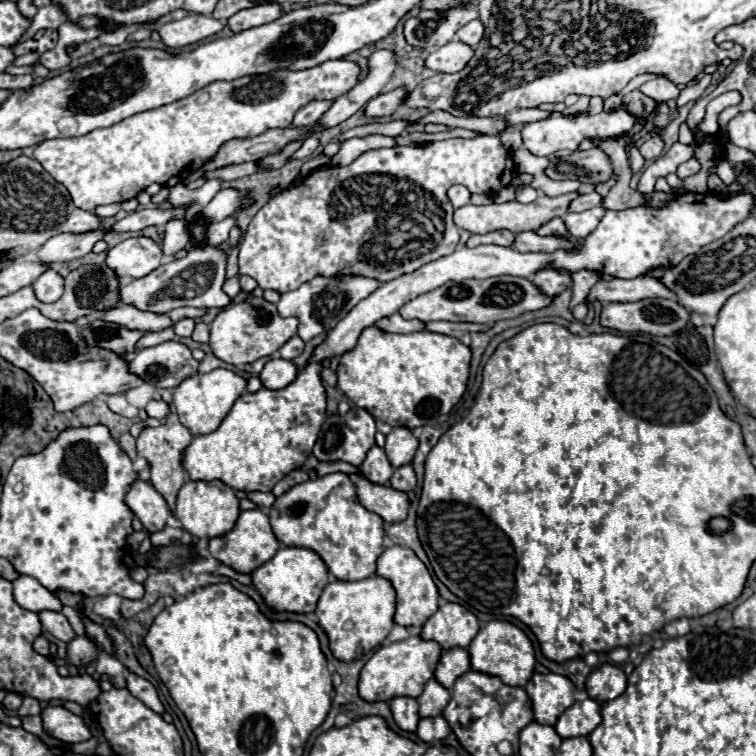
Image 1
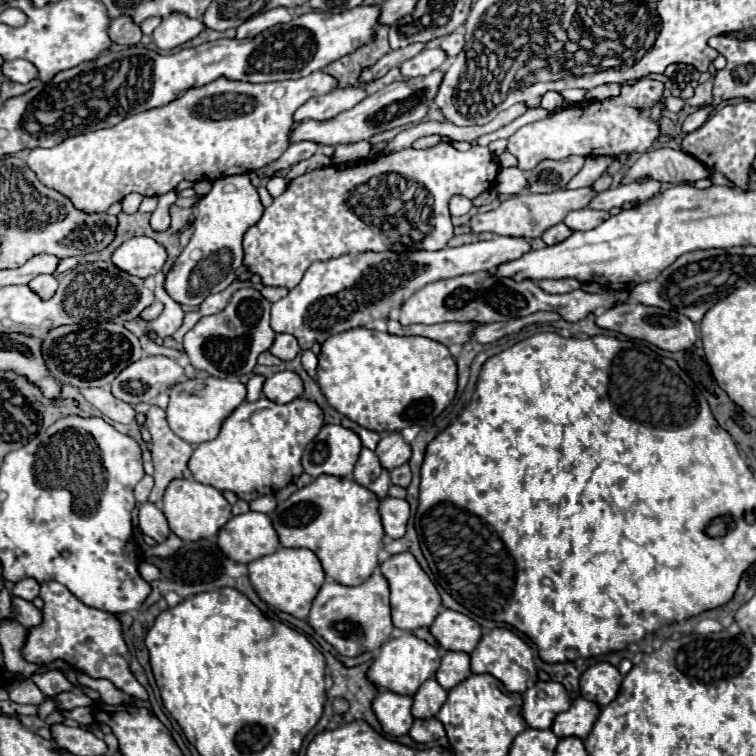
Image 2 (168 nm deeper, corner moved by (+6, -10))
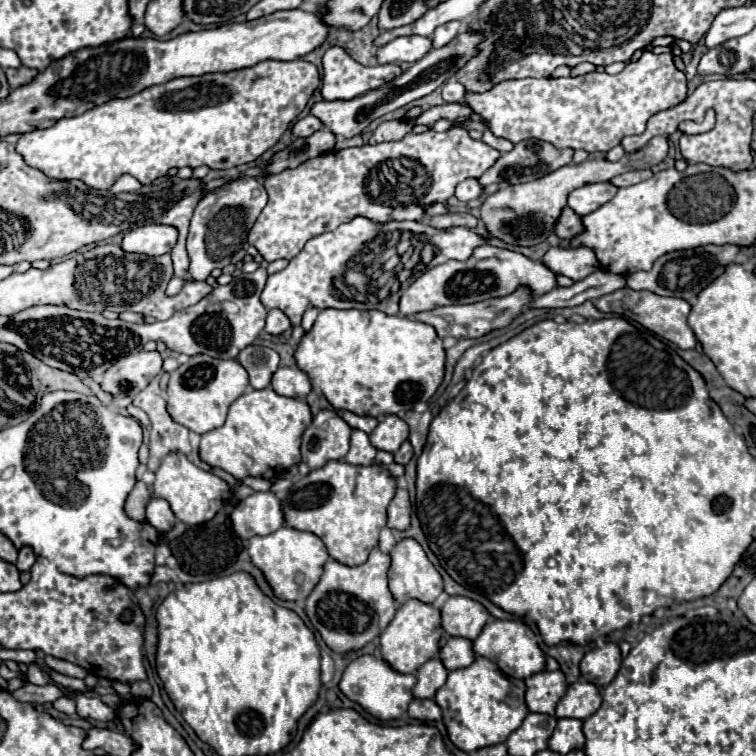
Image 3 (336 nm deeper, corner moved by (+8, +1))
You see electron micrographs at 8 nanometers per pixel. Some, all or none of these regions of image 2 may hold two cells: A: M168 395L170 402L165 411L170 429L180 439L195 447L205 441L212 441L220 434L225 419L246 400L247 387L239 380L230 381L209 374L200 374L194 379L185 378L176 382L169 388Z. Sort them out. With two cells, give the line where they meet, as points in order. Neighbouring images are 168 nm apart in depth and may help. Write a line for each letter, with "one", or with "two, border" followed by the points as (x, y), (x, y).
A: one

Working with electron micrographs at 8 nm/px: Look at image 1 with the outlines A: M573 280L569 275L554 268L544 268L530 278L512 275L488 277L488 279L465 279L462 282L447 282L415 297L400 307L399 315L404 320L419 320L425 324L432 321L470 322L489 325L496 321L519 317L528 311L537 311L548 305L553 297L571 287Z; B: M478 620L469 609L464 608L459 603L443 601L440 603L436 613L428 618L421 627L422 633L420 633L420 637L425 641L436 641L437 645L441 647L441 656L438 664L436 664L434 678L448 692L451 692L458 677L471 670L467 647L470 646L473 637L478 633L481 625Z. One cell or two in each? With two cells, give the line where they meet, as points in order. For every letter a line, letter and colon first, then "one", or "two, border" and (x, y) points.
A: two, border (529, 278), (545, 296), (551, 298)
B: two, border (466, 649), (462, 646), (453, 646), (441, 650)

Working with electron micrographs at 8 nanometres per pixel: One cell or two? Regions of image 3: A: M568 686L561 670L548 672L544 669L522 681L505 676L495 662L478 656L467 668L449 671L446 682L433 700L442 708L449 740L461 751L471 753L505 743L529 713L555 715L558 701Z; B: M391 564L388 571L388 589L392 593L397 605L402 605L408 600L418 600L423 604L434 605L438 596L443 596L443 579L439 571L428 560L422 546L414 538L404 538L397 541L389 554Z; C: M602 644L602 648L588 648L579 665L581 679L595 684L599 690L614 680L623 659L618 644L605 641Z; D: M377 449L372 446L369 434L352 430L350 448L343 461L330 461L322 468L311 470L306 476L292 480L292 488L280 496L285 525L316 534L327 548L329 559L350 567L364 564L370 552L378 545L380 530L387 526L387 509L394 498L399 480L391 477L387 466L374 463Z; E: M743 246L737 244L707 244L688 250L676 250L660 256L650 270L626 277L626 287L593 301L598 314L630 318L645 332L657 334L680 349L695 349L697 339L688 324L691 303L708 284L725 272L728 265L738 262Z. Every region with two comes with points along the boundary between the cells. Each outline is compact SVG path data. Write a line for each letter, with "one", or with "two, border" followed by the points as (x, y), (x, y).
A: two, border (525, 681), (524, 701), (529, 712)
B: one
C: one
D: two, border (343, 460), (357, 465), (370, 465), (373, 463)
E: two, border (626, 287), (652, 291), (659, 295), (682, 297), (690, 303)

